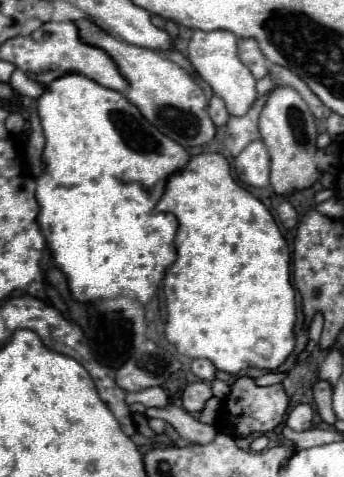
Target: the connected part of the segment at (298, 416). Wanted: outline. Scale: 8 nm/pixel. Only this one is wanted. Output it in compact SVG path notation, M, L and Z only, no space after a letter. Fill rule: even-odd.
M301 403L287 415L287 425L295 431L307 431L311 427L311 419L313 419L313 409Z

